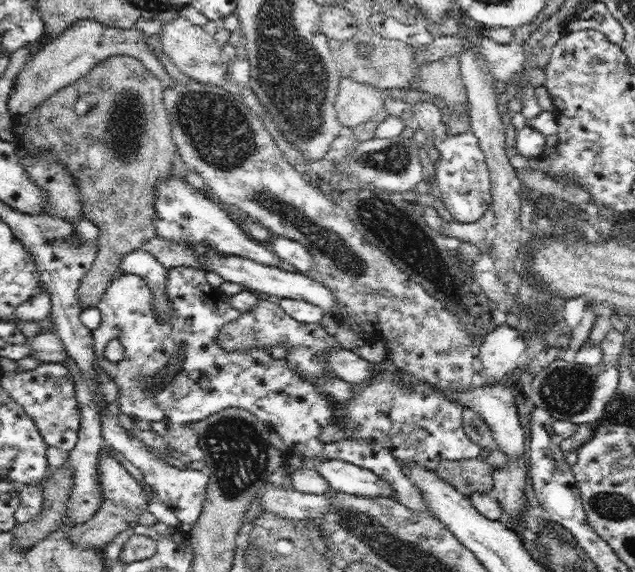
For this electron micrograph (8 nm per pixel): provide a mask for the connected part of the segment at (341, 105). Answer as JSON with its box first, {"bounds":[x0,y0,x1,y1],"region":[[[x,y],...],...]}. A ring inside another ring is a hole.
{"bounds":[334,76,388,128],"region":[[[343,76],[334,109],[341,125],[351,128],[363,126],[363,122],[380,123],[388,117],[377,87]]]}

